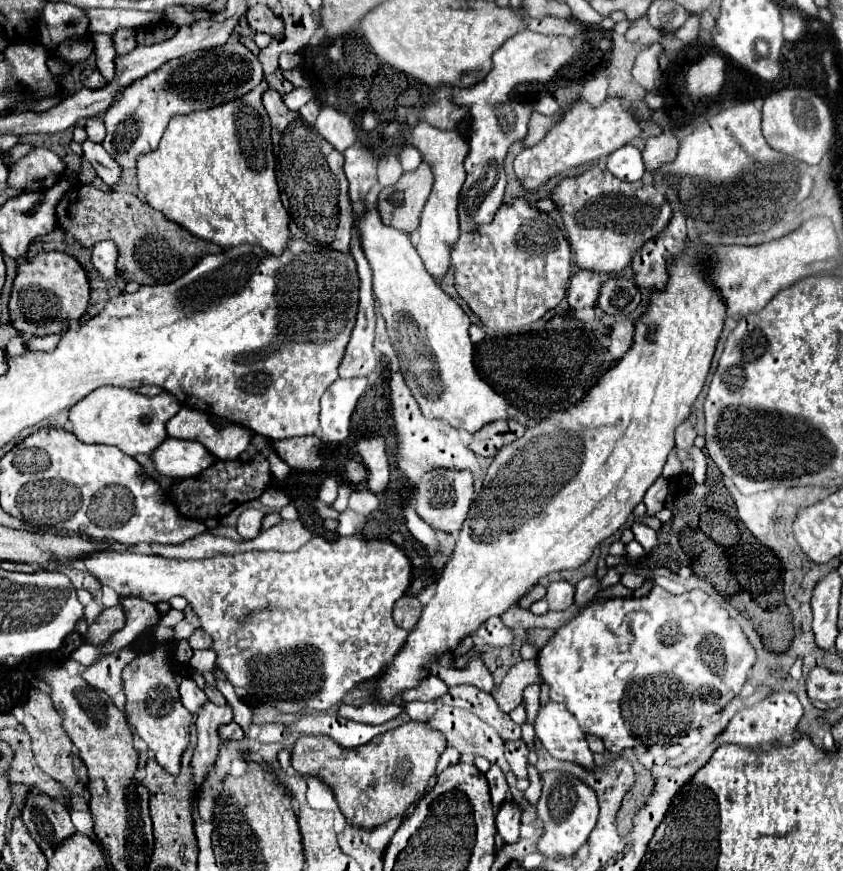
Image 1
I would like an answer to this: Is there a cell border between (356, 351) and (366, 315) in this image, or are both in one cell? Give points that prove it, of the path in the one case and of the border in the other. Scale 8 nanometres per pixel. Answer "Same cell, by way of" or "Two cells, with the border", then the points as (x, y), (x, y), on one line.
Same cell, by way of (369, 332)

